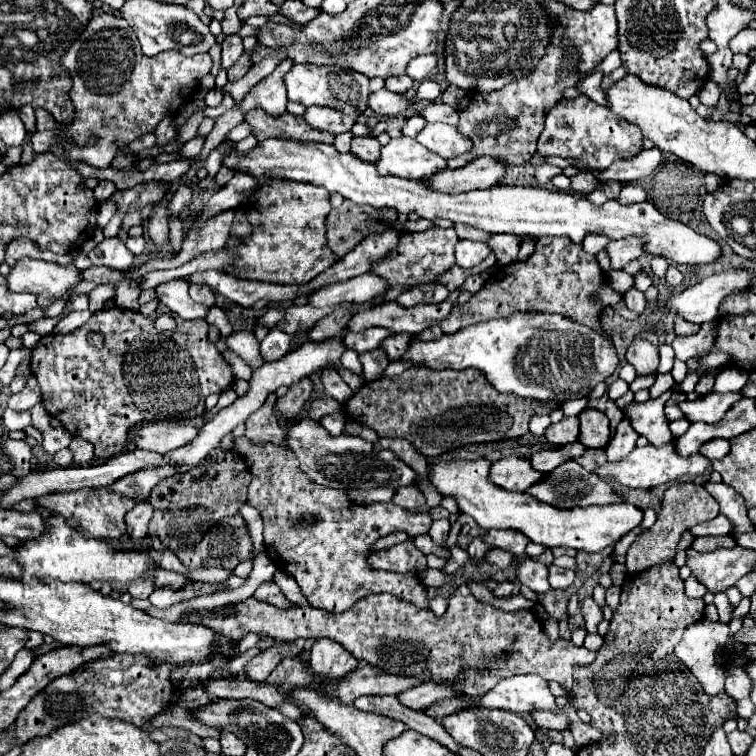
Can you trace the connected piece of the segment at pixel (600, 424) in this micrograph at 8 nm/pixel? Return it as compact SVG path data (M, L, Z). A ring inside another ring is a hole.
M585 408L585 410L579 414L579 420L581 420L579 442L581 442L585 448L599 450L599 448L605 448L605 444L609 444L611 430L609 430L609 420L607 420L607 416L605 416L603 412Z

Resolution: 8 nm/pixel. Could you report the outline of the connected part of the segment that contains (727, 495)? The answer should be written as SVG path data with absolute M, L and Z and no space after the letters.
M705 482L705 490L719 502L721 514L725 514L733 524L735 524L735 534L741 532L753 532L755 526L747 518L747 508L745 500L741 494L737 494L729 484L715 484L715 482Z

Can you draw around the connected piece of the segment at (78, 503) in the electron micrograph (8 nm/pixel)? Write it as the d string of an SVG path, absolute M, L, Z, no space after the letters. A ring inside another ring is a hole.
M87 488L79 492L55 492L49 496L35 498L37 506L49 508L53 514L63 516L69 526L79 530L85 538L97 538L97 540L117 540L125 534L125 514L135 506L131 498L125 498L111 488Z

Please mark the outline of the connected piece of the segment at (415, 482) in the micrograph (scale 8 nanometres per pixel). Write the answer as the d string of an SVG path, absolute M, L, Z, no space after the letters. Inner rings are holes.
M303 418L287 426L287 444L291 452L297 456L301 470L317 484L339 488L339 490L373 490L373 488L399 488L399 486L419 486L421 476L405 464L391 450L375 450L375 446L359 436L339 434L331 436L317 420Z

